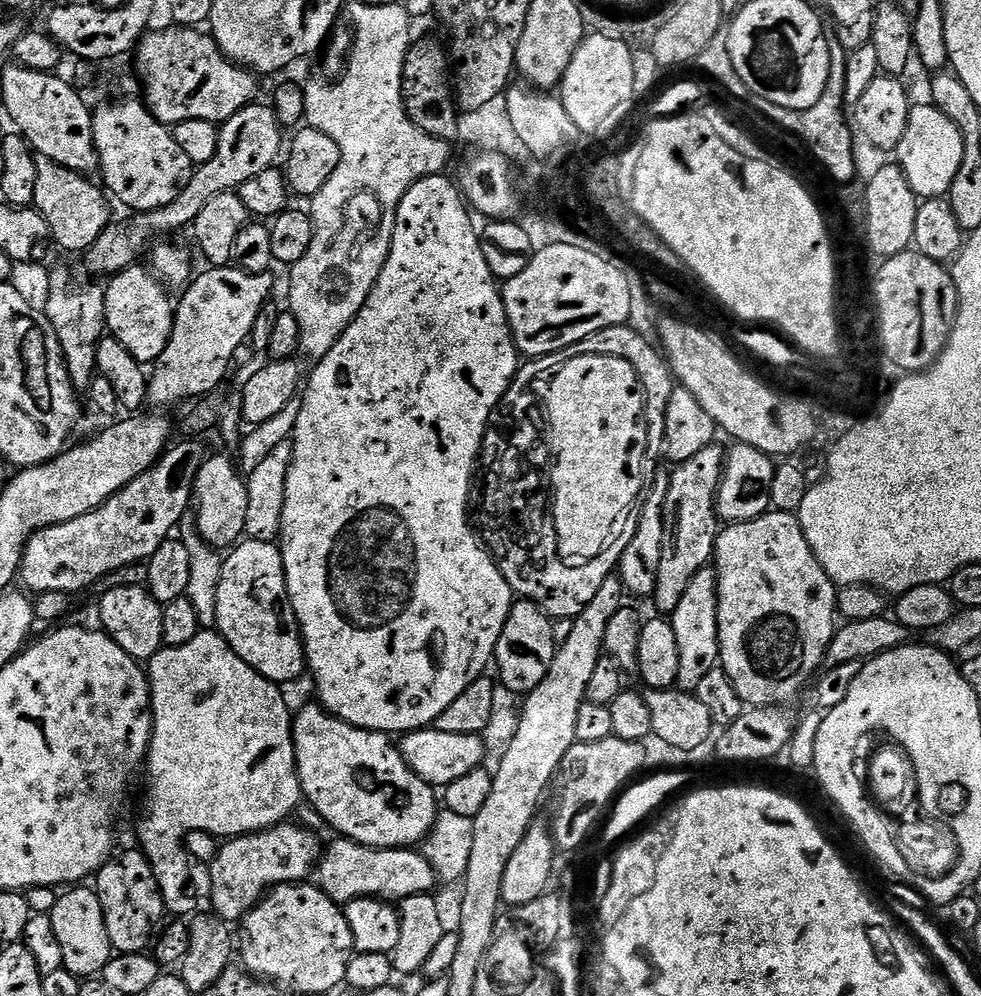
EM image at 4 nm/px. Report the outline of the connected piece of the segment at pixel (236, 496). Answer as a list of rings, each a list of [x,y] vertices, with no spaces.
[[[223,455],[207,457],[197,472],[194,487],[196,529],[204,541],[217,550],[231,549],[245,535],[248,501],[248,486],[237,461],[231,455]]]

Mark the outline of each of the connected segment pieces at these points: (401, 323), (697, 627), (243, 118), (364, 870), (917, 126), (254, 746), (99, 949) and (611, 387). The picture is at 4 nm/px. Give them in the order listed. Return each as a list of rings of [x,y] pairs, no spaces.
[[[444,174],[427,176],[406,190],[396,211],[392,245],[382,274],[378,274],[378,282],[374,282],[364,309],[350,322],[336,345],[321,360],[315,361],[313,368],[316,369],[309,380],[307,377],[298,422],[290,437],[292,461],[286,478],[286,506],[282,510],[279,543],[284,553],[288,597],[300,624],[300,637],[304,639],[306,668],[310,676],[312,672],[316,692],[320,695],[318,700],[325,712],[371,732],[407,734],[435,725],[438,714],[442,714],[470,682],[481,676],[487,664],[489,667],[493,663],[496,643],[514,603],[511,586],[470,523],[470,493],[484,433],[488,431],[493,412],[499,409],[500,400],[515,380],[522,360],[512,340],[501,285],[492,275],[490,266],[486,266],[480,232],[472,225],[473,213],[457,181],[446,177]]]
[[[715,567],[698,570],[682,594],[682,602],[671,612],[674,638],[678,638],[678,678],[676,688],[695,693],[698,682],[710,674],[720,663],[720,639],[718,638],[718,578]]]
[[[253,102],[246,105],[242,110],[238,110],[238,114],[231,116],[229,120],[219,125],[220,137],[218,138],[218,150],[214,150],[214,158],[210,158],[210,162],[199,165],[193,171],[190,182],[186,182],[186,186],[182,190],[182,194],[178,194],[178,198],[174,198],[174,202],[170,202],[166,206],[162,206],[153,212],[137,212],[129,215],[129,220],[124,220],[121,224],[117,222],[109,223],[106,230],[102,230],[102,234],[94,243],[89,246],[86,253],[88,259],[88,268],[92,272],[108,272],[107,274],[115,274],[124,272],[128,268],[133,267],[137,263],[136,260],[140,256],[140,251],[144,248],[144,243],[151,236],[156,236],[159,232],[176,232],[179,228],[195,225],[198,218],[198,210],[202,210],[202,206],[206,206],[206,202],[210,202],[210,198],[214,198],[217,194],[223,192],[236,192],[242,186],[242,182],[247,182],[249,178],[254,178],[254,174],[262,174],[262,170],[273,167],[277,163],[276,159],[281,159],[282,148],[280,152],[280,132],[282,133],[282,125],[276,116],[275,108],[267,103]]]
[[[336,838],[332,845],[320,853],[320,862],[314,873],[315,883],[331,900],[343,906],[363,896],[374,896],[377,900],[399,902],[411,896],[427,896],[438,884],[434,866],[424,857],[423,851],[406,848],[371,848],[347,838]]]
[[[917,103],[910,108],[906,132],[894,151],[894,160],[906,174],[906,182],[910,182],[918,198],[935,200],[947,197],[954,177],[958,175],[958,166],[962,166],[963,153],[964,143],[958,126],[946,118],[946,114],[942,114],[942,110],[938,110],[935,104]]]
[[[202,630],[186,646],[167,646],[147,661],[146,671],[148,685],[152,687],[152,741],[148,747],[146,772],[148,768],[148,817],[140,824],[140,844],[150,866],[154,870],[154,878],[158,878],[160,893],[164,899],[164,907],[173,917],[184,918],[197,911],[196,904],[188,897],[188,883],[192,880],[192,868],[186,841],[192,832],[208,832],[217,838],[247,836],[249,832],[263,832],[276,824],[283,824],[295,813],[302,801],[300,779],[296,769],[294,754],[294,738],[292,737],[293,709],[288,709],[288,700],[284,697],[285,689],[273,680],[268,680],[254,666],[242,662],[238,654],[224,641],[224,637],[216,630]]]
[[[72,886],[65,891],[68,893],[60,894],[50,915],[54,922],[54,935],[62,946],[63,968],[81,978],[96,978],[103,973],[106,962],[110,962],[114,949],[106,930],[100,897],[91,887],[84,887],[88,886]]]
[[[597,354],[597,356],[576,356],[571,360],[570,358],[565,359],[564,363],[564,372],[560,372],[560,376],[556,376],[556,380],[552,380],[552,384],[548,384],[548,408],[552,408],[552,436],[556,436],[556,455],[551,458],[556,464],[556,509],[552,511],[550,517],[551,523],[555,525],[557,537],[557,550],[565,560],[569,562],[583,562],[585,560],[593,560],[598,554],[602,554],[602,550],[608,547],[609,544],[613,543],[615,534],[617,535],[618,529],[621,527],[622,521],[627,517],[628,513],[633,511],[637,507],[638,501],[641,499],[642,493],[646,488],[646,480],[644,484],[644,460],[649,459],[648,447],[646,446],[646,426],[647,422],[644,420],[644,390],[640,386],[640,379],[638,374],[634,374],[634,366],[628,360],[623,360],[617,356],[606,356],[603,354]]]

